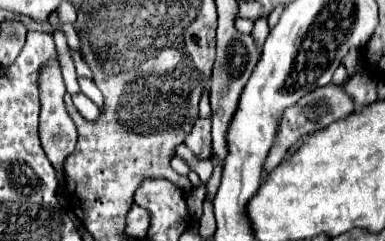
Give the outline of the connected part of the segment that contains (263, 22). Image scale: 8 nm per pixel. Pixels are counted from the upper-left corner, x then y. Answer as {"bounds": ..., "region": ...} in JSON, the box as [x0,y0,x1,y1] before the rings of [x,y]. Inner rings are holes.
{"bounds":[252,17,268,45],"region":[[[260,17],[260,19],[256,19],[254,21],[254,31],[252,31],[252,35],[254,35],[254,39],[256,39],[256,43],[258,45],[264,45],[264,41],[266,41],[266,37],[268,37],[268,19],[264,19],[264,17]]]}

